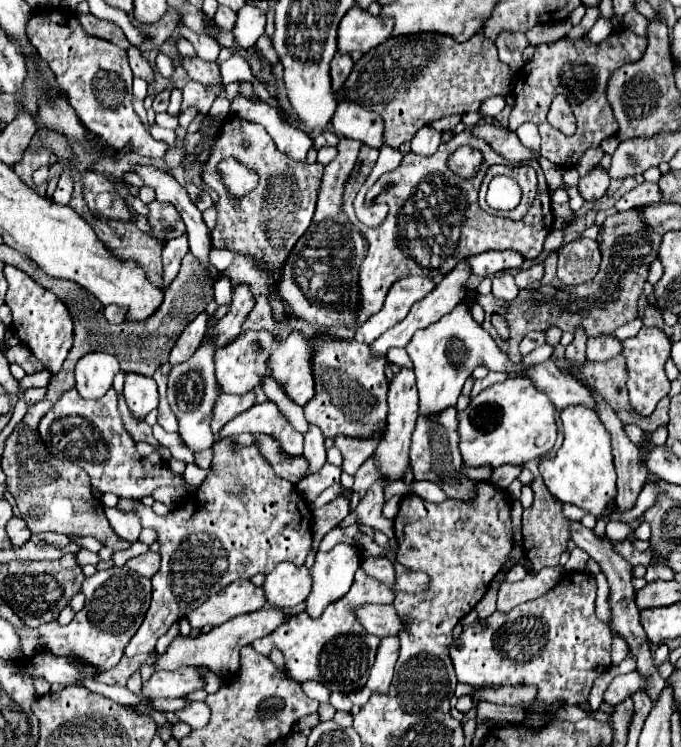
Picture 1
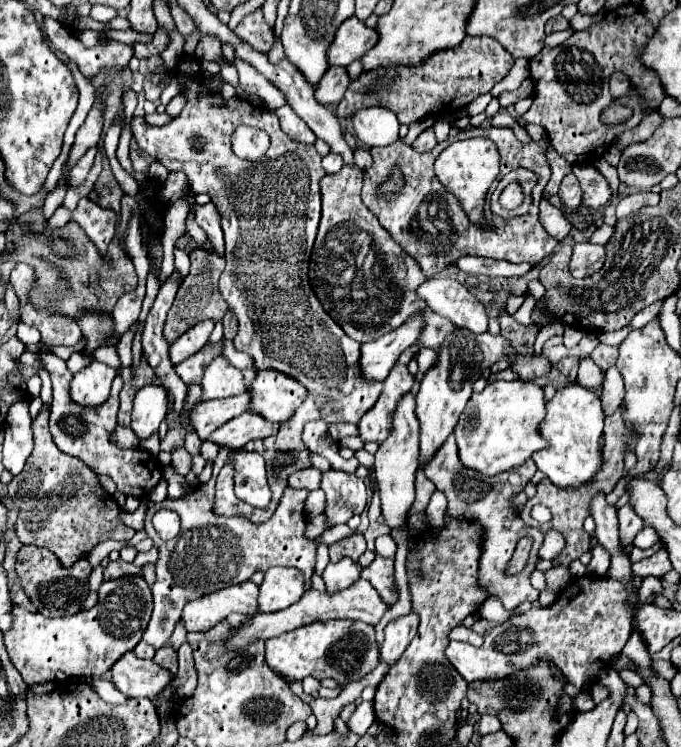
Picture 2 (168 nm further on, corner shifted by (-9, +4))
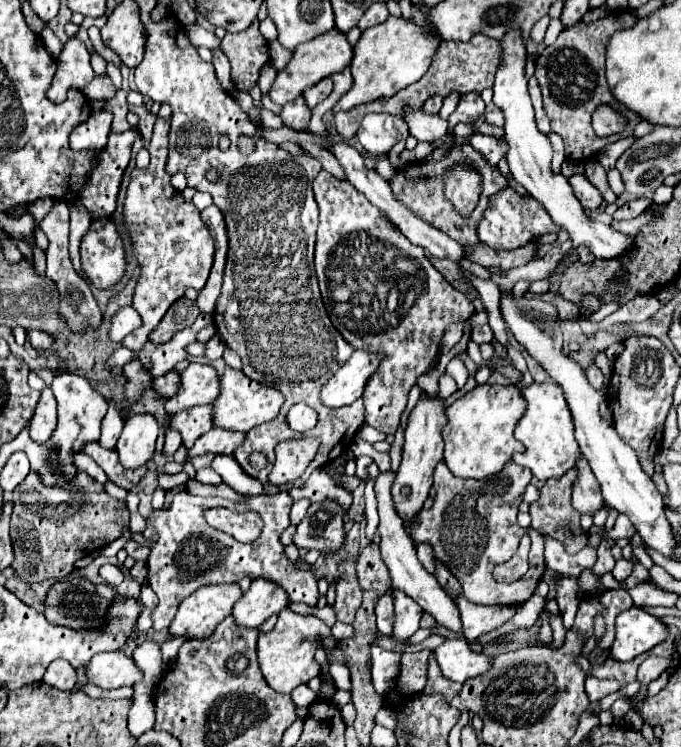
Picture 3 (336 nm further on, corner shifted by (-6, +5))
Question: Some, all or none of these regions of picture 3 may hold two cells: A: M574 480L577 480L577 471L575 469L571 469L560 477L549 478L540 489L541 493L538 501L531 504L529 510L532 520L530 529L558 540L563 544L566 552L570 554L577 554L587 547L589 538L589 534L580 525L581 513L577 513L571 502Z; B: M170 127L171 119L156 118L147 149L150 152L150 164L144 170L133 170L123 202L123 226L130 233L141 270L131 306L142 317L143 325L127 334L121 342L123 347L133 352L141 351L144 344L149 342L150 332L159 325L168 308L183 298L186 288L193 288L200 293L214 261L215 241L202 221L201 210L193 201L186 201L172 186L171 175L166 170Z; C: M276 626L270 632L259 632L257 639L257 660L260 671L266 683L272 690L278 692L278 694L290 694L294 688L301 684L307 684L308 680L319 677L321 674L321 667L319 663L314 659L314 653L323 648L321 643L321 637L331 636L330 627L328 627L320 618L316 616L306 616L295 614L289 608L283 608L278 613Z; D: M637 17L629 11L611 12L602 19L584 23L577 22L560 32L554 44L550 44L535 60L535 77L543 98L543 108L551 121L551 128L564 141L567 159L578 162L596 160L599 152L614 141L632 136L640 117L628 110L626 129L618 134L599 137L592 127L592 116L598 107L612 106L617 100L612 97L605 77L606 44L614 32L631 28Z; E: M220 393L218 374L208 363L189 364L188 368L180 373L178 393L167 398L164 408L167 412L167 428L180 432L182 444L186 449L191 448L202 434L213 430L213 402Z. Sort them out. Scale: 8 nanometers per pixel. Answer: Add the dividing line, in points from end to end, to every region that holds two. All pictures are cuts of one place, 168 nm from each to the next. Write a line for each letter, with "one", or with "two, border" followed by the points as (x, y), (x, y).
A: one
B: one
C: one
D: one
E: two, border (212, 405), (198, 404), (186, 407), (180, 411), (167, 413)

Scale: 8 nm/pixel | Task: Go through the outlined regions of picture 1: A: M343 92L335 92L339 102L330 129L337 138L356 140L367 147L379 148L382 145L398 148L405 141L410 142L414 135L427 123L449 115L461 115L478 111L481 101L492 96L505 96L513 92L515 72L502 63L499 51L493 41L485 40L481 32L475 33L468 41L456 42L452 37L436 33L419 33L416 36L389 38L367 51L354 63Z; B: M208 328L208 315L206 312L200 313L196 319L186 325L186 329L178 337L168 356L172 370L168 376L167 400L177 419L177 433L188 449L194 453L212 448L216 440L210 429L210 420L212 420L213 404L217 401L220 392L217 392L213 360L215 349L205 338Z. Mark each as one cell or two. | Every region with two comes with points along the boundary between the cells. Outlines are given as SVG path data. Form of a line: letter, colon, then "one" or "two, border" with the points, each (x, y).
A: two, border (339, 102), (354, 101), (376, 112), (383, 120), (383, 141), (385, 143)
B: two, border (205, 338), (186, 360), (172, 366)

